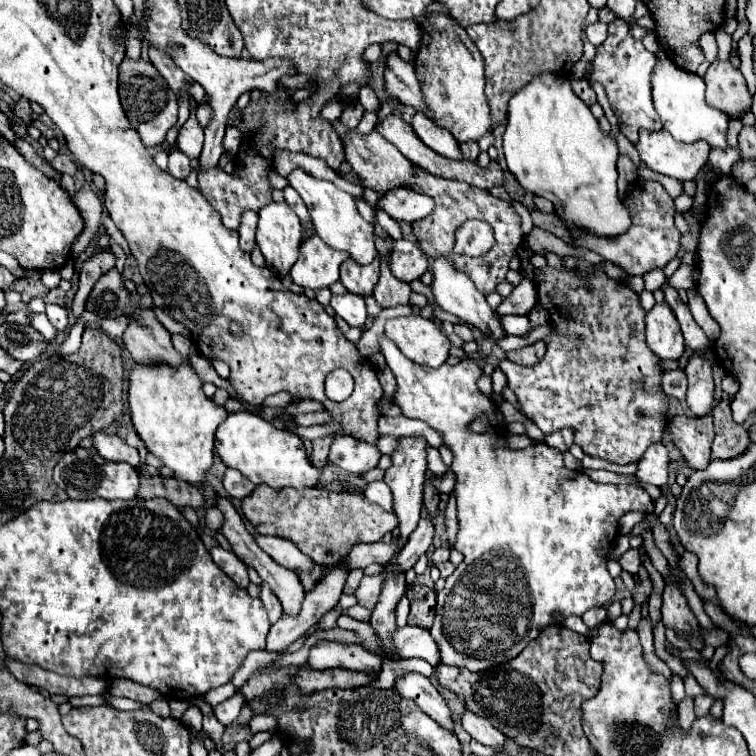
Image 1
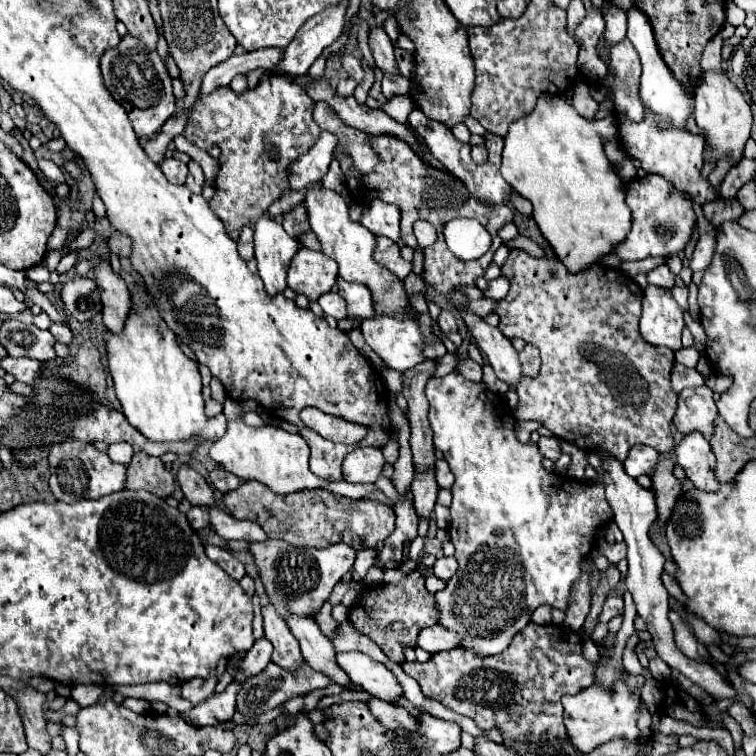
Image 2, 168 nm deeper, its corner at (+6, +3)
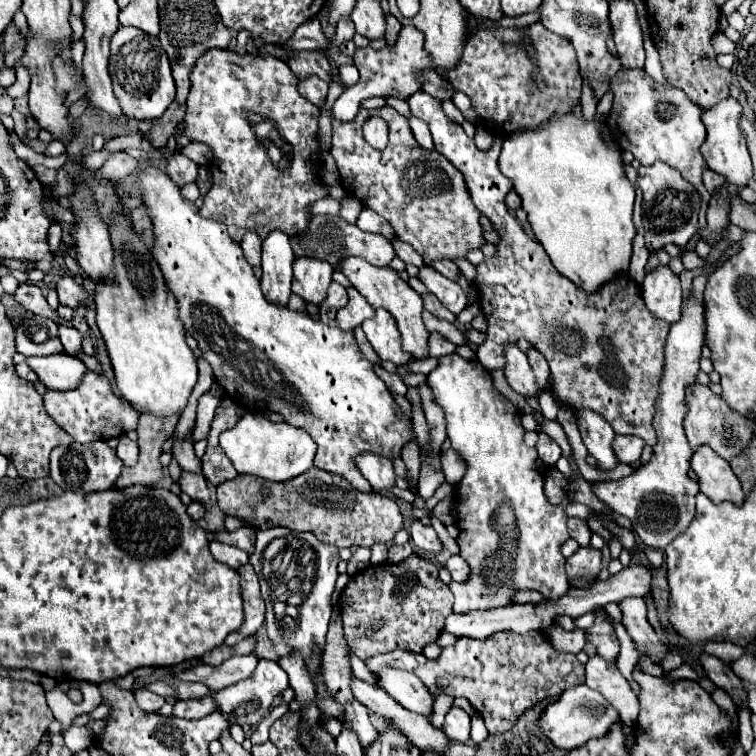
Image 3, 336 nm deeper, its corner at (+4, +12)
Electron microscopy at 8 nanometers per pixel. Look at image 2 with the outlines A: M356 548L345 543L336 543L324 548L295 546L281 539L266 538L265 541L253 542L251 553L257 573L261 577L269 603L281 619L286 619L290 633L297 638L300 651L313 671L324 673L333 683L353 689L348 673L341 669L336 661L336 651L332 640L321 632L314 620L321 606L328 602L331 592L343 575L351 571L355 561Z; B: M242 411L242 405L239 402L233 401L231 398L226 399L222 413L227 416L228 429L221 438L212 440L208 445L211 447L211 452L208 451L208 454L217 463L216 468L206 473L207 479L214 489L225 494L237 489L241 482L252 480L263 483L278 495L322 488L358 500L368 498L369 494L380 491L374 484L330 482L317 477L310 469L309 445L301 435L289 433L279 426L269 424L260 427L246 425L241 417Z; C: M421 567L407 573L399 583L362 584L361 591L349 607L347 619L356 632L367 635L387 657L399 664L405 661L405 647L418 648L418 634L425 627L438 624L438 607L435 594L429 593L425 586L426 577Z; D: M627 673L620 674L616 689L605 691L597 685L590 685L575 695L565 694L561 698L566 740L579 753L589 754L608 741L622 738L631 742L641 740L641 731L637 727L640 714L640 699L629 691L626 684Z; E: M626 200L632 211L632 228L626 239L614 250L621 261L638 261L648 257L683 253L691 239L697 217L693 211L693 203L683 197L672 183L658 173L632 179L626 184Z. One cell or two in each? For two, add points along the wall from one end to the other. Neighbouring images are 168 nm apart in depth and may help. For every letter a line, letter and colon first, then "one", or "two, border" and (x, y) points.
A: two, border (313, 618), (290, 613), (286, 619)
B: two, border (217, 465), (232, 472), (242, 481)
C: one
D: one
E: one

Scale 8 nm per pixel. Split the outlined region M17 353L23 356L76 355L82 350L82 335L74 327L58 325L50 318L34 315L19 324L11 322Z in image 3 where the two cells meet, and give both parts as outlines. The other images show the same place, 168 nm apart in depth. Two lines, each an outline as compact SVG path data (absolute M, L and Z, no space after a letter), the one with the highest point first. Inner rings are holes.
M34 315L23 318L19 324L11 322L11 325L15 332L17 353L25 357L64 353L58 324L50 318Z
M58 325L58 333L64 353L67 353L67 355L76 355L76 353L82 350L82 335L77 329Z

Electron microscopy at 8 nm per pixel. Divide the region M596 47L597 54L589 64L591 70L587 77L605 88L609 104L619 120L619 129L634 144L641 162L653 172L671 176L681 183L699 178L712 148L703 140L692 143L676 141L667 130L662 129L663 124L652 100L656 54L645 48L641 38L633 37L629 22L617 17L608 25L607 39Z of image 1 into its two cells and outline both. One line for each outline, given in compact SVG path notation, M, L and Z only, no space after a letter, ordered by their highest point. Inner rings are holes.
M615 17L613 22L608 25L608 36L603 44L597 47L597 54L595 54L591 65L590 74L587 75L591 82L598 82L605 88L609 104L617 118L619 129L628 138L632 144L635 145L638 140L639 132L642 129L660 130L663 127L659 113L655 111L655 106L652 100L652 77L656 66L656 54L649 52L645 48L642 39L633 37L630 31L629 22L620 20Z
M642 129L639 132L635 148L641 158L641 162L649 167L653 172L657 172L665 176L671 176L685 182L687 180L694 180L701 176L701 169L708 162L707 159L712 148L709 147L706 141L699 140L692 143L684 143L674 140L673 136L667 130L652 130Z

